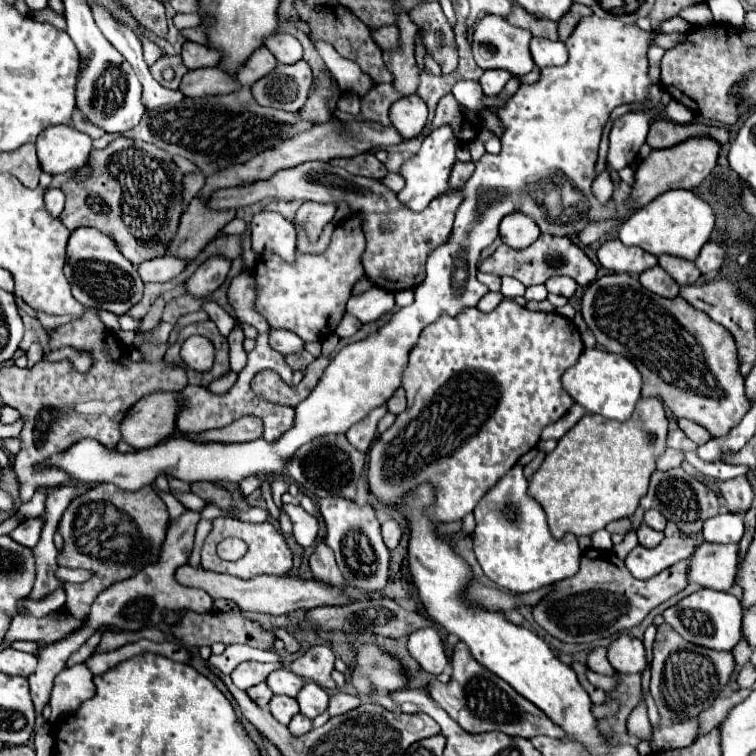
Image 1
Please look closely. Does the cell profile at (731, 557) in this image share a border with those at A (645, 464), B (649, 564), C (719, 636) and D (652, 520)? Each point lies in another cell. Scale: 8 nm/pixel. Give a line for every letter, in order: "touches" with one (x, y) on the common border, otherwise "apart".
A: apart
B: touches (693, 552)
C: touches (715, 589)
D: apart

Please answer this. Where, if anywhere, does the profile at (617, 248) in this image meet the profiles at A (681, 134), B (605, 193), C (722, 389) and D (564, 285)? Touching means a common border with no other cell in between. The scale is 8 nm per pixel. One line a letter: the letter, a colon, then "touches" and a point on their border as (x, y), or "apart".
A: apart
B: apart
C: touches (623, 273)
D: apart

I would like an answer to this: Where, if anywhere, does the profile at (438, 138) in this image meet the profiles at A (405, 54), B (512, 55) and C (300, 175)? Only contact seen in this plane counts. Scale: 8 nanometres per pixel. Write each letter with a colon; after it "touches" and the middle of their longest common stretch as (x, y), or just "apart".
A: apart
B: apart
C: touches (415, 210)

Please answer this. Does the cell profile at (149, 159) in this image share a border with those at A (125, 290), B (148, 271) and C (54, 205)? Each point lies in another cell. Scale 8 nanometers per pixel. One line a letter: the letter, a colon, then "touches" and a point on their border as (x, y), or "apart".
A: touches (110, 238)
B: touches (150, 259)
C: touches (64, 201)

